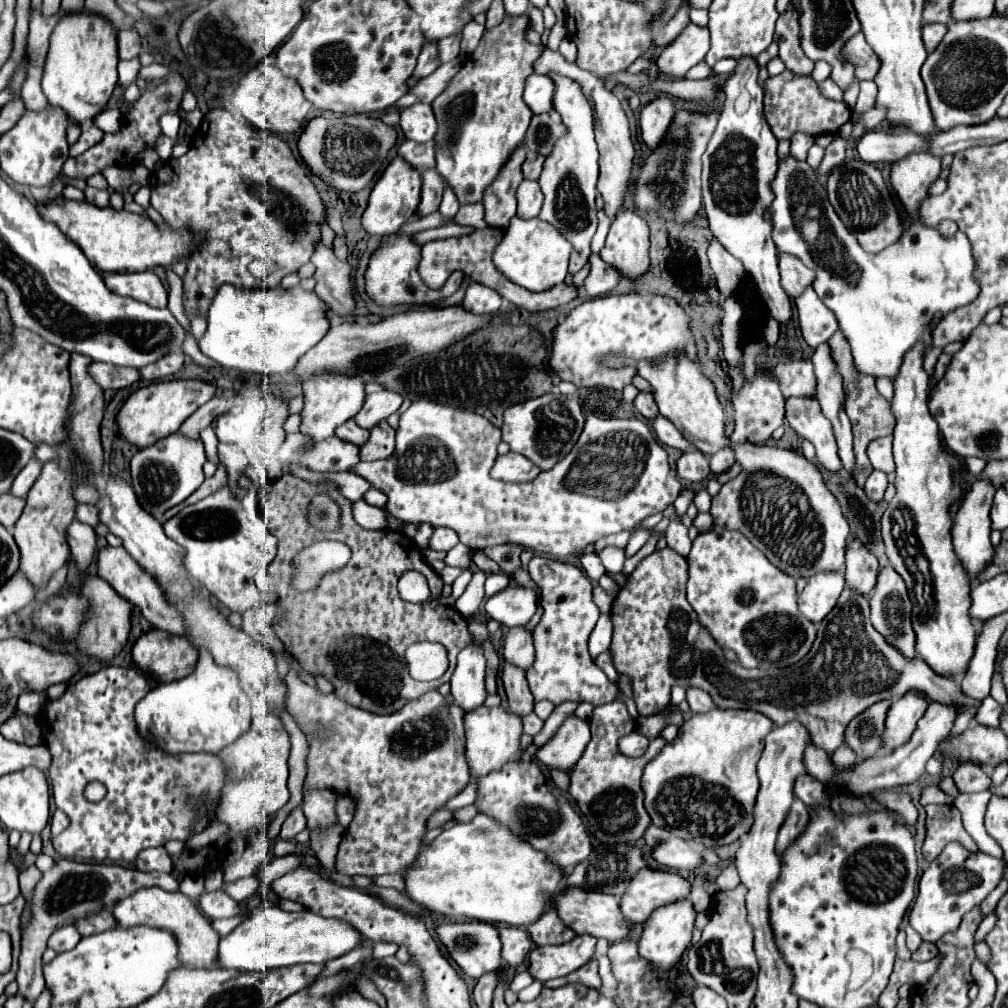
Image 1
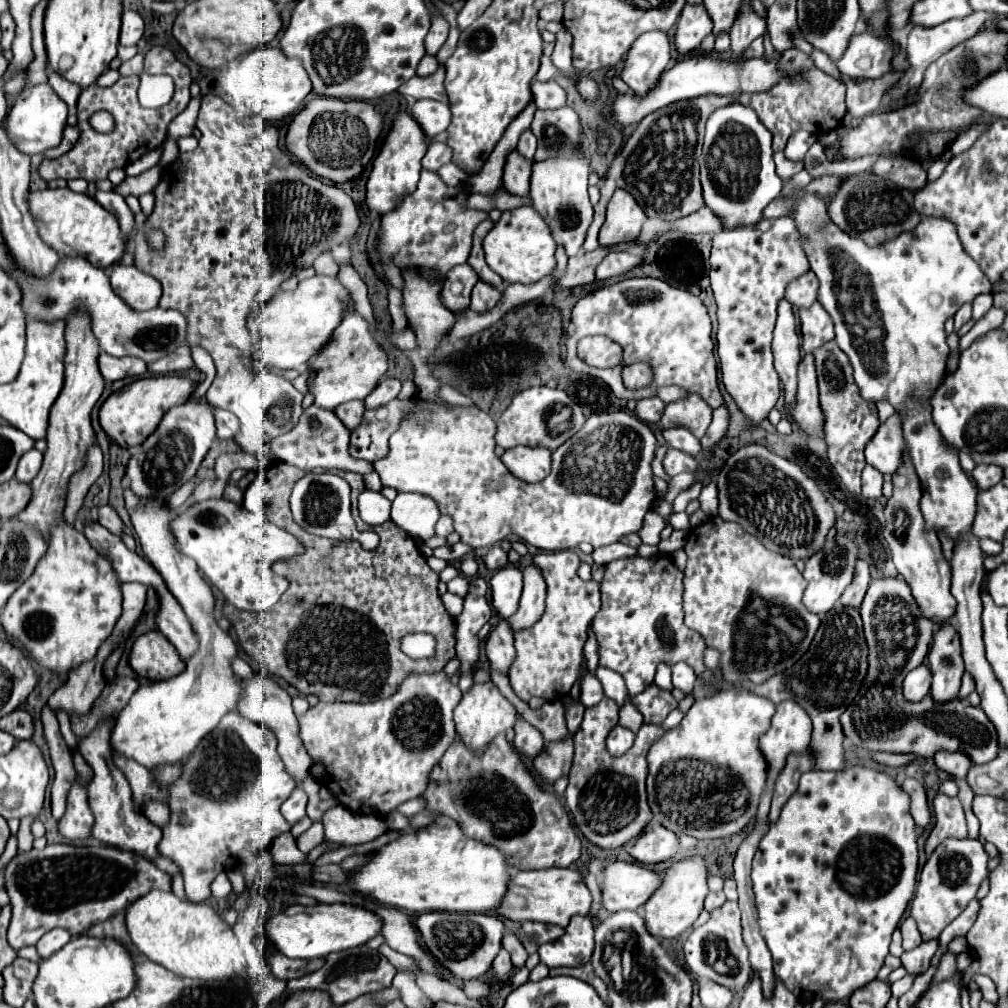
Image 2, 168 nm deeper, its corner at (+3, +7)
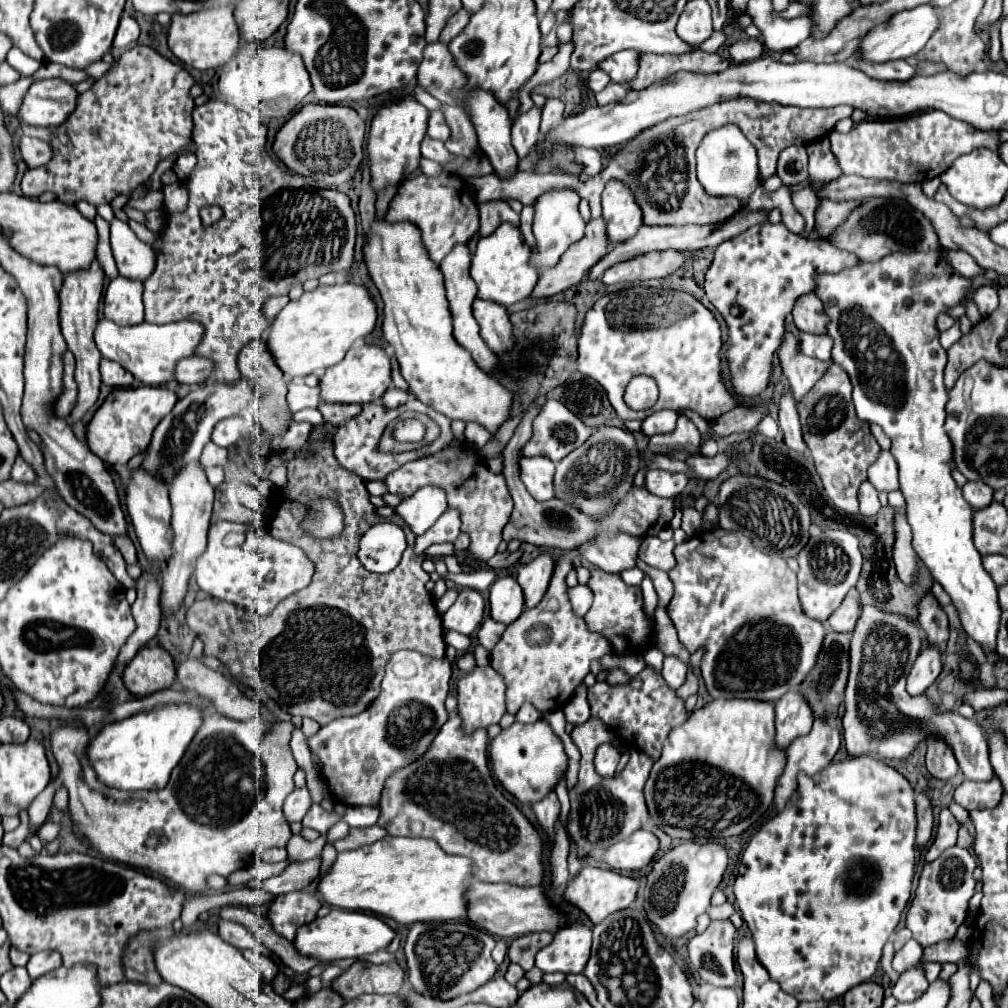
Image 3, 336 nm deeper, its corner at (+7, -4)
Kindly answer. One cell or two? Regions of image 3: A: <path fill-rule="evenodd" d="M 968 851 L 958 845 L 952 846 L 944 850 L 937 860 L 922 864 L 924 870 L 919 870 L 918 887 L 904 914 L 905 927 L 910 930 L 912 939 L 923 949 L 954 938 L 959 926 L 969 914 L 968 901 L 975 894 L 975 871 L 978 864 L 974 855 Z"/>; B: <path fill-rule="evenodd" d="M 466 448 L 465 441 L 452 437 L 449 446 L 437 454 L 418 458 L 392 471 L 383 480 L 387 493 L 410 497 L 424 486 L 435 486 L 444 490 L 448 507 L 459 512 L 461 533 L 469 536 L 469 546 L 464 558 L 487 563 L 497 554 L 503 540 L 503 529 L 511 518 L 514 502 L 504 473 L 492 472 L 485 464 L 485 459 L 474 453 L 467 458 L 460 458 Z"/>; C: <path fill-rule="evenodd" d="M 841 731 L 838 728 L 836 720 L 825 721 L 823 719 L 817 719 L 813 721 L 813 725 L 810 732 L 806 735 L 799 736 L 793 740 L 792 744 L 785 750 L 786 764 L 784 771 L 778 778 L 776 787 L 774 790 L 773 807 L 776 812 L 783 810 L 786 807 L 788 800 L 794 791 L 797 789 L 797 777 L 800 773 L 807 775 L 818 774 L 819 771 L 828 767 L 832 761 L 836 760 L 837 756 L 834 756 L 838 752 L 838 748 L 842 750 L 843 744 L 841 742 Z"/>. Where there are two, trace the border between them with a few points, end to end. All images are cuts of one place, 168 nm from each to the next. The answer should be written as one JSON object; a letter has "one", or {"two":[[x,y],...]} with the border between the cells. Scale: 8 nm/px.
{"A":"one","B":"one","C":"one"}

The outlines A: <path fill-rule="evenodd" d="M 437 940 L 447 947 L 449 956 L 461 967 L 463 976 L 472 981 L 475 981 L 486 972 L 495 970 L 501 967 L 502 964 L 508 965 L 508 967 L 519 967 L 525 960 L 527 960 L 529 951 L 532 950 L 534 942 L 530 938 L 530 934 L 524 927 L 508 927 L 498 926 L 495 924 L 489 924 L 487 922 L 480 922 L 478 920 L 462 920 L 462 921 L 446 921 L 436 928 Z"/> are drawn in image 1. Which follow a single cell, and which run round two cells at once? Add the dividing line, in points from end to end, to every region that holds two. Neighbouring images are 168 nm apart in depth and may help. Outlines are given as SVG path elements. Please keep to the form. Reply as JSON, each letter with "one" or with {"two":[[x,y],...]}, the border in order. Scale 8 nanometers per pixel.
{"A":{"two":[[499,926],[497,932],[501,944],[500,956],[503,963]]}}

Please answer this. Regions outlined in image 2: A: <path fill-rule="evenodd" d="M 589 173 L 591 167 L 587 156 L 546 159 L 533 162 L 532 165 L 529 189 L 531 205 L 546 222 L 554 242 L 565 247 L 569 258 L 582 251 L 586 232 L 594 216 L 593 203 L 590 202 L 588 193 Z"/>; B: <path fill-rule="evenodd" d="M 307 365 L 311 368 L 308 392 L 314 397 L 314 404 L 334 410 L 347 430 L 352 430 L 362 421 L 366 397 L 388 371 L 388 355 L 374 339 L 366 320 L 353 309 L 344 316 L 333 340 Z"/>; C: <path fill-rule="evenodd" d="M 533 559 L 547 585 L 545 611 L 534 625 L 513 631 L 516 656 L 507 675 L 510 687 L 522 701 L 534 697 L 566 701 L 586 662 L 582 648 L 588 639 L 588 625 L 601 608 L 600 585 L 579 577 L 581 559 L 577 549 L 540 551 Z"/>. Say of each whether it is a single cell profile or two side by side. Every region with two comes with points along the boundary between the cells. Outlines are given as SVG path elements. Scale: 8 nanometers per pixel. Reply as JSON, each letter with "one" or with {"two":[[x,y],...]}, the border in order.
{"A":"one","B":{"two":[[364,400],[348,400],[338,404],[334,409]]},"C":"one"}

